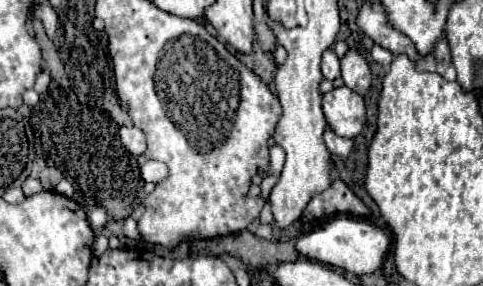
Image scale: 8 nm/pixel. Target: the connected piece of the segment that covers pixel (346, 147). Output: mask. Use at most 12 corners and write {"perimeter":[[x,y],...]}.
{"perimeter":[[331,129],[323,139],[335,159],[345,161],[353,151],[351,139],[337,137]]}

